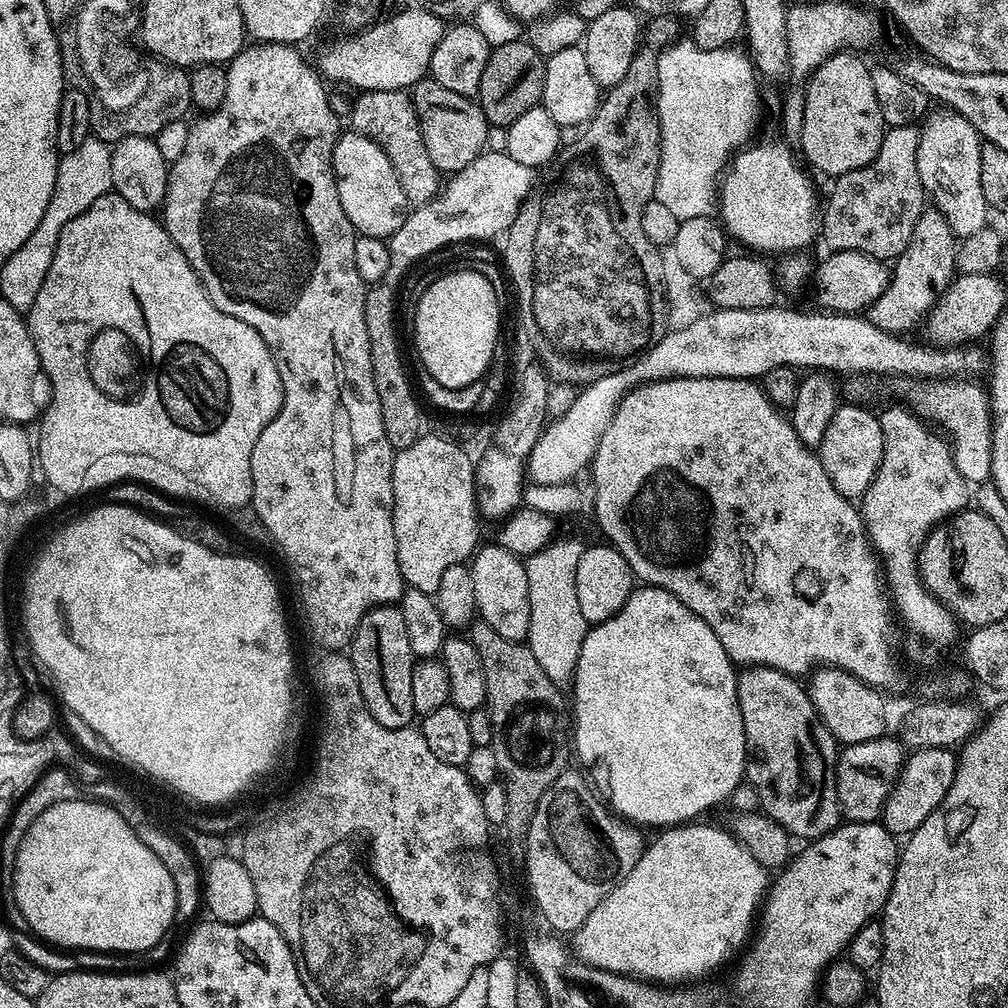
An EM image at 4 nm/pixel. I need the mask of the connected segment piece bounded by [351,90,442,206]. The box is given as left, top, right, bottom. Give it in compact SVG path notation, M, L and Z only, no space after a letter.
M378 90L360 92L357 97L356 105L352 108L351 127L382 146L402 182L409 205L431 200L438 191L442 176L436 171L434 162L430 162L430 154L426 154L426 142L422 142L422 130L418 126L418 114L412 105L411 95L407 91Z

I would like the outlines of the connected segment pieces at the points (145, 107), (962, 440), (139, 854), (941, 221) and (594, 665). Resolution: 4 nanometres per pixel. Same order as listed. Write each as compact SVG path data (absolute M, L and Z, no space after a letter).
M164 64L152 68L148 88L142 98L125 112L101 111L92 122L92 136L106 145L113 146L120 140L131 136L147 136L155 138L162 126L170 126L170 122L183 120L192 108L190 98L190 75L185 69L177 68L175 64Z
M954 378L929 383L925 387L928 389L924 392L924 404L932 411L933 418L940 422L941 426L939 425L939 427L950 437L952 457L962 474L962 478L967 480L969 485L976 486L985 483L991 477L993 458L992 425L994 417L991 410L991 395L985 389L983 391L978 385L966 384L965 382L965 379Z
M77 798L58 802L50 806L50 810L42 810L34 826L26 830L26 838L22 838L22 846L14 849L14 861L15 868L10 894L16 899L18 910L29 922L31 931L35 934L37 932L42 939L49 940L52 944L61 944L64 948L93 948L96 952L148 952L171 930L172 924L177 923L176 891L174 890L174 878L170 878L170 870L166 870L158 854L154 854L154 850L150 850L150 846L142 842L139 831L107 802L101 802L96 798L94 800Z
M925 210L920 216L920 221L914 226L914 234L910 238L910 242L906 246L906 250L901 256L896 257L890 268L888 285L875 302L867 309L866 315L869 320L874 322L874 326L878 326L887 332L895 332L897 334L908 334L911 328L916 328L920 323L925 323L926 317L936 307L936 302L941 294L946 291L949 284L954 279L956 267L956 252L958 247L958 238L950 230L950 226L946 222L946 218L941 212L935 210Z
M651 586L637 587L626 598L626 606L601 624L593 624L589 627L586 638L582 642L582 654L578 654L578 666L576 675L570 685L570 691L576 701L571 701L570 708L574 713L574 723L570 728L570 740L574 745L574 752L584 760L601 760L608 771L608 796L612 799L610 808L617 817L631 822L633 825L645 824L648 828L663 830L673 826L679 826L695 821L703 812L716 808L720 803L727 801L733 790L742 783L746 776L746 761L748 759L748 747L746 746L746 734L742 726L742 710L738 710L738 686L736 678L738 672L731 658L722 650L722 642L718 642L718 634L694 614L674 594L670 594L661 588Z

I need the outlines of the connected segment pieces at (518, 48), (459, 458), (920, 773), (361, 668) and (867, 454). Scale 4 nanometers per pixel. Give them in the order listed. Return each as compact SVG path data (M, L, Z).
M524 38L497 44L489 51L478 93L479 106L489 125L508 129L522 118L522 114L526 114L526 110L537 107L543 101L545 63L545 57Z
M421 434L410 446L393 455L392 521L394 542L398 546L398 562L405 585L414 590L435 594L441 585L442 574L450 566L463 564L475 553L480 540L481 513L476 502L476 470L473 457L468 457L458 445L444 436Z
M928 747L915 749L906 759L896 780L896 787L884 804L882 823L895 836L911 835L918 826L941 804L942 798L953 785L957 755L949 748Z
M377 606L371 608L360 620L360 624L351 638L350 655L354 670L358 674L358 686L362 690L362 698L366 702L370 714L374 714L374 718L387 728L409 727L413 723L412 719L417 715L414 710L414 697L410 691L410 685L414 679L414 666L417 661L410 650L406 621L402 618L399 607Z
M844 402L830 418L822 438L818 455L834 490L853 502L859 501L864 492L874 482L878 474L878 466L882 462L884 443L882 442L882 426L880 417L874 411L867 412L864 406L856 402Z

